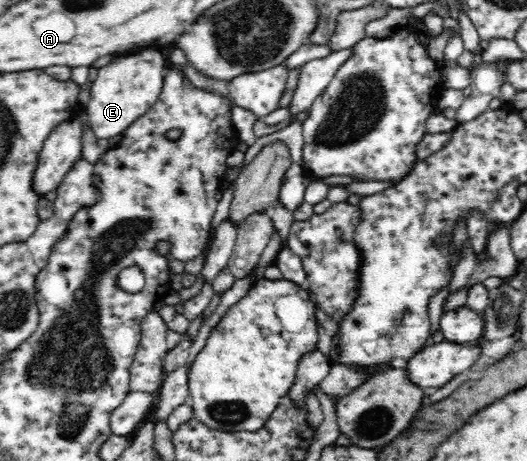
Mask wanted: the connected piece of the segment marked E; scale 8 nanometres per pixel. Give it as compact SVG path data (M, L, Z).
M156 47L117 55L112 62L98 69L98 76L90 86L90 102L83 108L88 113L92 133L98 139L122 136L128 127L158 101L170 65L163 49Z

